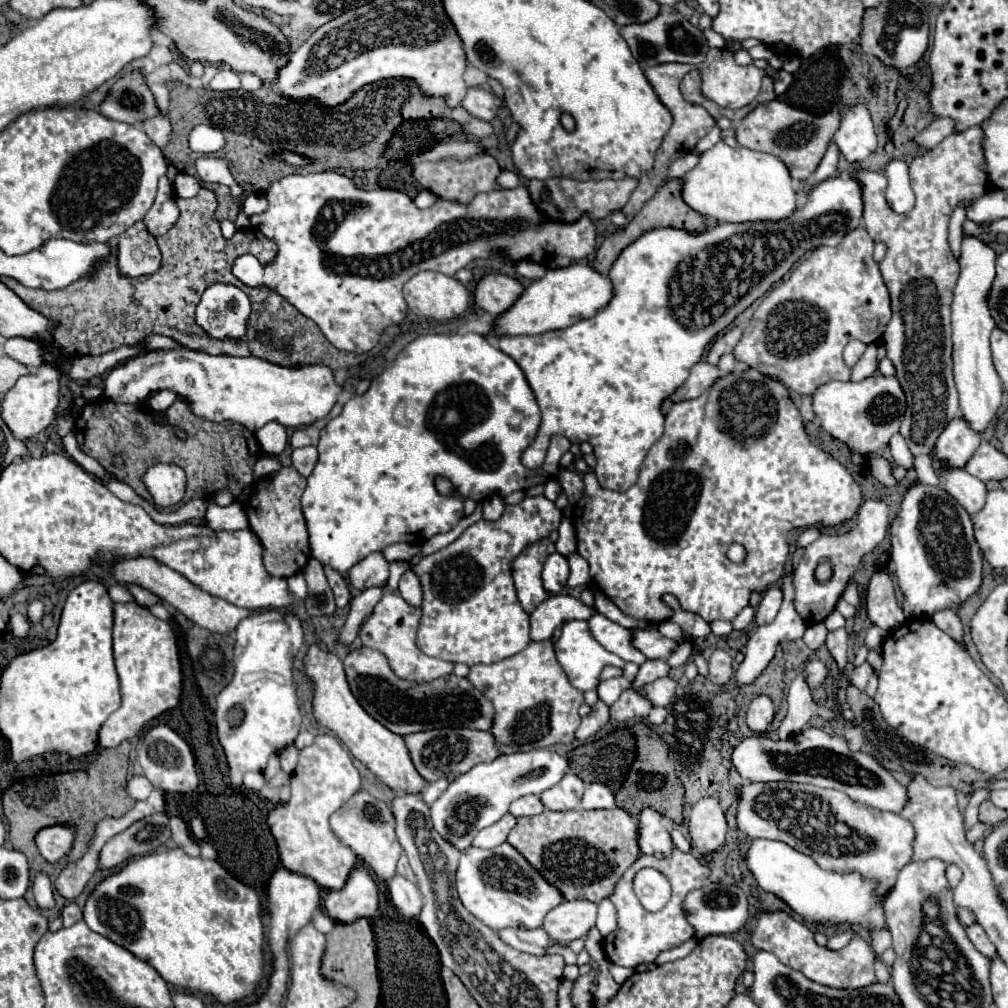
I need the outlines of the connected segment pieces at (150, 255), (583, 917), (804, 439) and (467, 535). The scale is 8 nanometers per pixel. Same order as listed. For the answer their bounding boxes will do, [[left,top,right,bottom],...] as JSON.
[[117,221,161,277],[543,901,597,941],[571,369,863,623],[413,497,563,663]]

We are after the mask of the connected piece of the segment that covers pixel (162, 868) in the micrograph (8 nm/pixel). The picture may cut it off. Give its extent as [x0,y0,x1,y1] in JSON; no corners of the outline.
[83,847,263,1005]

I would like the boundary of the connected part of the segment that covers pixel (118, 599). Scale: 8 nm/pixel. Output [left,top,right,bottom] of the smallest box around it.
[109,585,133,603]

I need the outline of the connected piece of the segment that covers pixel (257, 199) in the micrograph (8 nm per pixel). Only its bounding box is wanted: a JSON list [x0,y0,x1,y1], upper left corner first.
[241,193,267,217]

